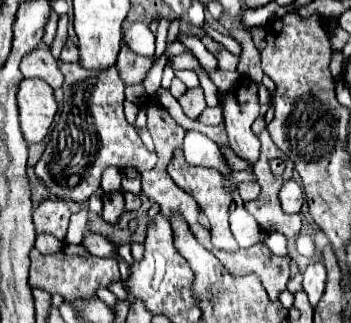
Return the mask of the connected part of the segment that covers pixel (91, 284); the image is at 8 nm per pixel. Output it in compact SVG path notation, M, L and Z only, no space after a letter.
M31 250L31 270L29 270L29 284L43 288L49 294L59 294L65 298L67 304L75 304L81 300L91 300L97 296L99 288L107 288L111 282L119 282L119 266L113 258L89 258L89 256L67 256L63 250L43 256L39 250Z

